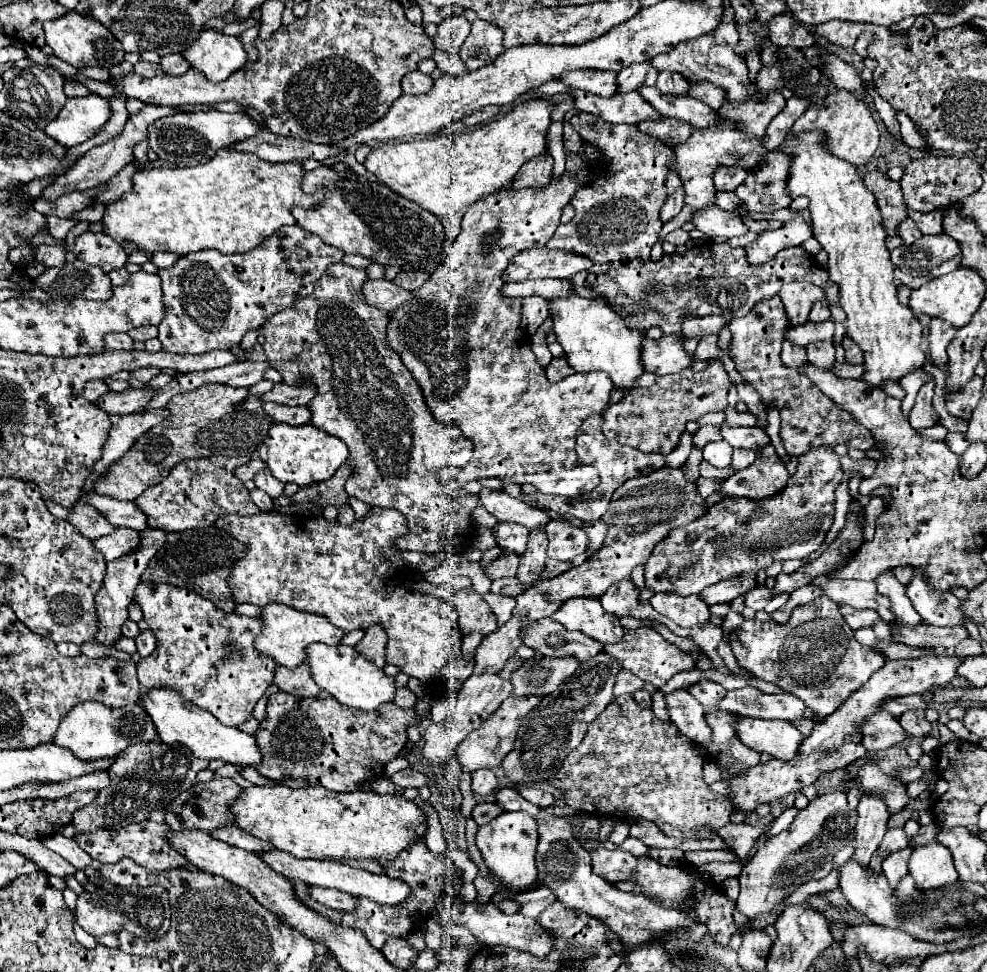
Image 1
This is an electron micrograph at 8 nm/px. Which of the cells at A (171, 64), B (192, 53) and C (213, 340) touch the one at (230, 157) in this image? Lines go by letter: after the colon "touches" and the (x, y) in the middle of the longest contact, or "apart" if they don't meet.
A: apart
B: apart
C: touches (237, 252)

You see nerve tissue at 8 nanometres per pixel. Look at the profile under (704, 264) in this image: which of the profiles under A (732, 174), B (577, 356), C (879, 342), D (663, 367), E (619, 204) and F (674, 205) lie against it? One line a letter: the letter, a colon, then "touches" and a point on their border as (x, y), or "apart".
A: apart
B: touches (624, 319)
C: touches (839, 289)
D: touches (672, 333)
E: touches (618, 267)
F: apart

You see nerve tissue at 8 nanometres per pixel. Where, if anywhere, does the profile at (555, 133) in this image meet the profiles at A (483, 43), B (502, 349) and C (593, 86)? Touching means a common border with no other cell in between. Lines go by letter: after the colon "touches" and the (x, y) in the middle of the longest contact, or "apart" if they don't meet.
A: apart
B: touches (560, 178)
C: apart

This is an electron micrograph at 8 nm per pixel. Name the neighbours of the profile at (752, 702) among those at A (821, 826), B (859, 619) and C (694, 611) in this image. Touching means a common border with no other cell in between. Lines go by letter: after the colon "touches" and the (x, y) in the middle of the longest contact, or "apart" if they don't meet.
A: apart
B: apart
C: apart

